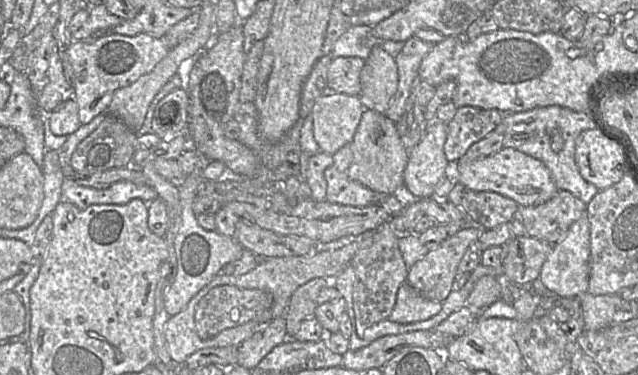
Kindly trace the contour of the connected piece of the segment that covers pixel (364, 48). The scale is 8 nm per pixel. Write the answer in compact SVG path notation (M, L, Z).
M352 25L334 44L331 58L358 57L366 61L373 47L381 47L394 59L404 46L403 42L384 40L373 35L373 27Z

